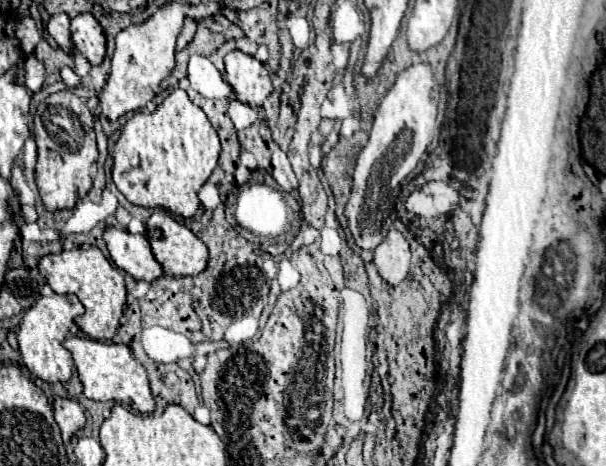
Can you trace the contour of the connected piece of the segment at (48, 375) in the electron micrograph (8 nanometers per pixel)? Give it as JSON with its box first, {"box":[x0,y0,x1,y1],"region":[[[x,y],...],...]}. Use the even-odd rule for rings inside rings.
{"box":[17,294,83,382],"region":[[[53,294],[53,296],[41,296],[23,316],[17,332],[19,340],[19,352],[23,358],[23,364],[31,374],[45,382],[67,382],[71,378],[73,370],[73,358],[63,348],[63,340],[75,320],[75,316],[83,314],[83,306],[77,300],[77,296],[67,294]]]}

